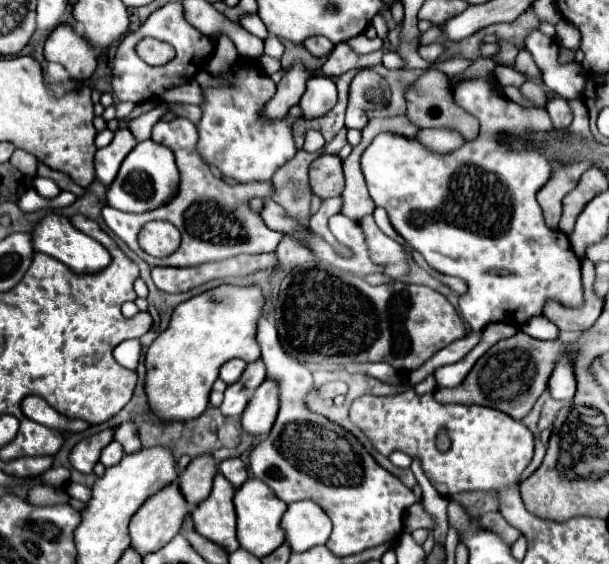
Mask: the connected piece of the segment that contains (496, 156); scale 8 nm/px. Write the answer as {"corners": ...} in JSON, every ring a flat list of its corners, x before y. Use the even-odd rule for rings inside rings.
{"corners":[[485,78,463,80,453,86,453,100,459,108,467,110,479,120,479,136,449,154,437,154,425,148,417,138,391,132,379,134,361,158,361,170,375,206,387,210,397,234,403,236,409,248,419,250,431,268,467,280,469,290,459,298,459,310,473,332,483,330,491,322,509,322,521,326,531,316,539,316,541,306,549,298,561,302,563,306,581,306,581,260,575,256,567,234,555,232,545,224,541,206,535,200,535,194,551,178,553,166,545,154,533,148,513,152,497,138,497,134,529,138,529,132,551,132,553,126,549,114,541,112,539,108,523,110,503,94,497,94],[491,268,505,268,513,274,501,278,489,274]]}

